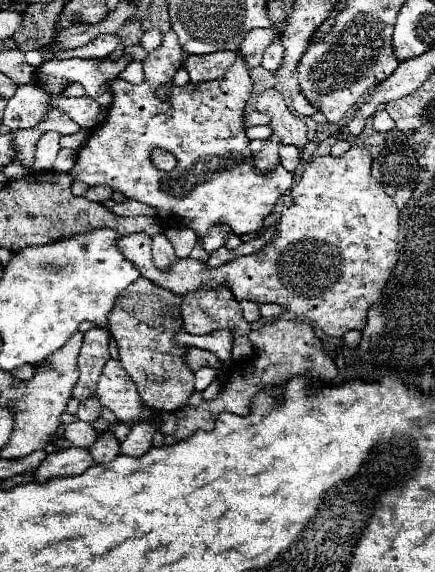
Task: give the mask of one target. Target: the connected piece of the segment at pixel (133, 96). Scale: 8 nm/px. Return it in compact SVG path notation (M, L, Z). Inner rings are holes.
M170 29L164 34L163 43L153 49L147 59L143 61L145 69L145 83L143 85L129 85L129 83L111 83L113 103L109 109L109 119L91 131L87 145L79 151L77 163L69 171L73 181L85 181L89 187L107 185L113 191L123 193L127 199L135 199L139 203L151 203L157 209L157 217L163 225L185 225L191 227L199 237L207 233L217 223L227 223L233 233L239 236L254 233L261 229L263 219L273 211L277 199L293 185L295 173L287 171L285 167L277 167L275 171L263 175L253 169L253 155L247 149L249 139L245 137L243 127L243 109L249 99L251 91L251 77L249 69L237 57L231 69L225 73L223 79L209 81L209 83L189 83L185 87L173 87L169 99L161 101L153 91L159 85L171 83L175 71L181 67L183 49L177 41L175 31ZM151 149L165 149L175 155L177 167L173 171L159 171L149 155Z

